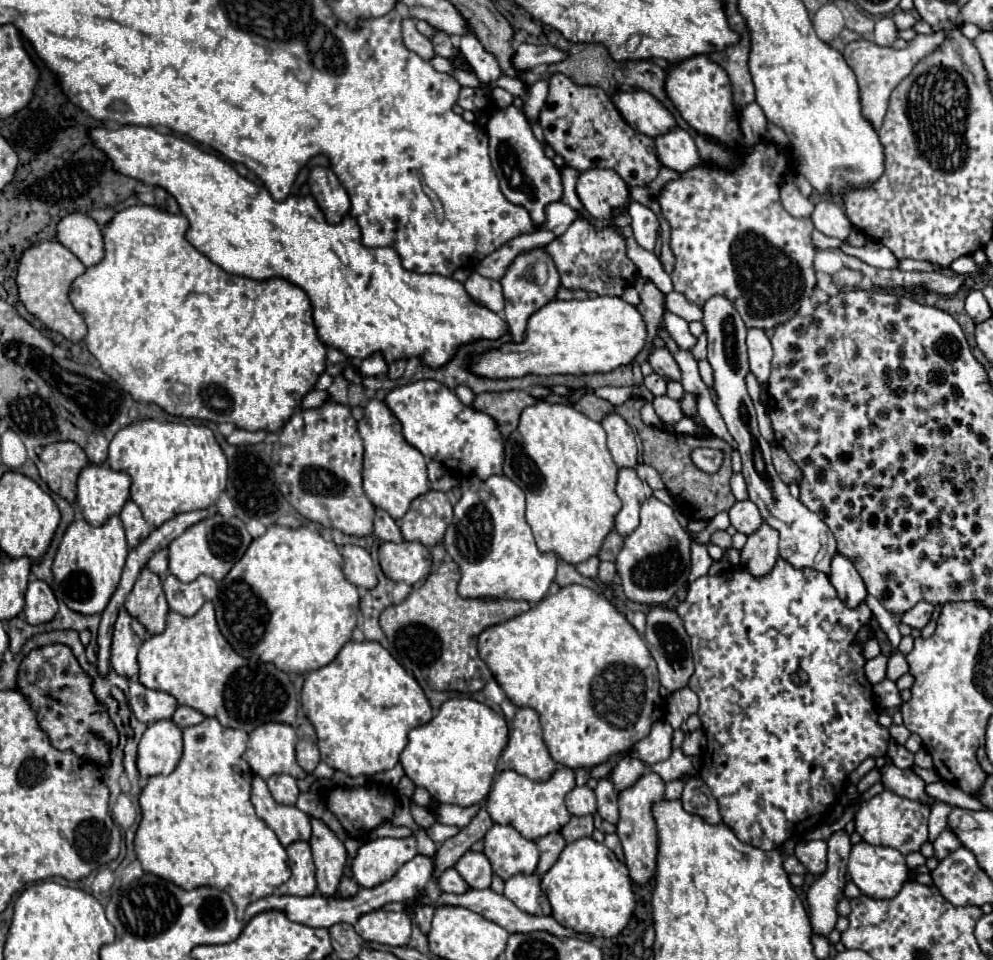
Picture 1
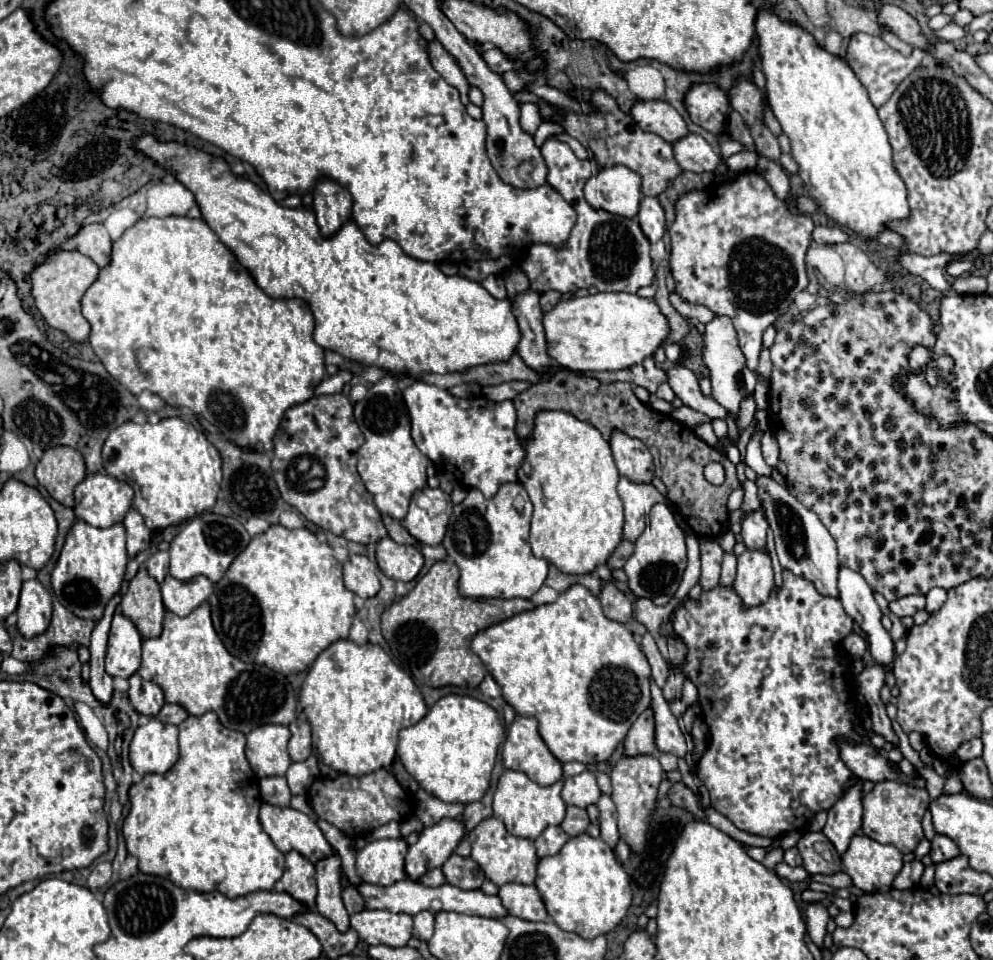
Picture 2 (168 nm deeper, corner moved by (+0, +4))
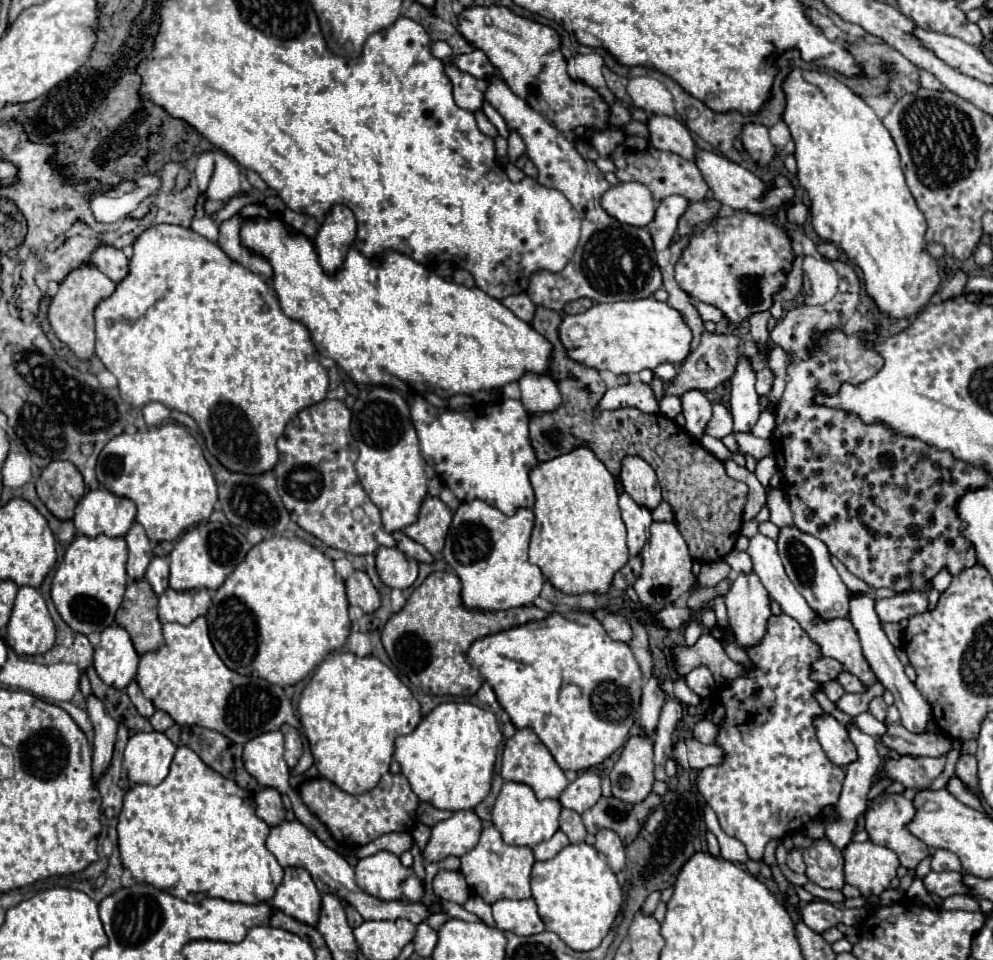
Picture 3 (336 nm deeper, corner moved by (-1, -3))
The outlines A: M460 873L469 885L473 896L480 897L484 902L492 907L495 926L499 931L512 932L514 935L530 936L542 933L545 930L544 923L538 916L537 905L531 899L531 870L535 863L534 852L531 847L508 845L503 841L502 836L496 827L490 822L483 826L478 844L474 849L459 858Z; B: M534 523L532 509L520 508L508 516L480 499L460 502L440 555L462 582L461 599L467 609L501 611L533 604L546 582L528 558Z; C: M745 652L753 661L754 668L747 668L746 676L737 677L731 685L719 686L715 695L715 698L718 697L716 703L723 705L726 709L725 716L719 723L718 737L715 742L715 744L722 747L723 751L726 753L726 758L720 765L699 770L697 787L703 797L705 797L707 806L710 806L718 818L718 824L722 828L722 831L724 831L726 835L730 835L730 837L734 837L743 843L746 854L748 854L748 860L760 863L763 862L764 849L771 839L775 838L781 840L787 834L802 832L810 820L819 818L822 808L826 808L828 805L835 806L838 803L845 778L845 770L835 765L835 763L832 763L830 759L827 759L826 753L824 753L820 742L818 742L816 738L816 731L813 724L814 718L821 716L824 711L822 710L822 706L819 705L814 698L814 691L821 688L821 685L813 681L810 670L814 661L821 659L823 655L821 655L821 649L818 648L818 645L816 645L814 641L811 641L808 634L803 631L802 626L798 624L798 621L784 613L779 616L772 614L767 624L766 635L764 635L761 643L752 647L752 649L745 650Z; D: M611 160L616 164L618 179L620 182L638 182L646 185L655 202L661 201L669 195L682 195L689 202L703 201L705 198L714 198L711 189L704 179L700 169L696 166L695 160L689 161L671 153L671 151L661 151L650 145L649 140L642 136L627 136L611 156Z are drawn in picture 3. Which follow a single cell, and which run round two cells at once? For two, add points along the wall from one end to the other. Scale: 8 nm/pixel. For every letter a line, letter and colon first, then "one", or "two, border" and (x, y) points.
A: two, border (530, 898), (500, 898), (490, 905)
B: one
C: one
D: one

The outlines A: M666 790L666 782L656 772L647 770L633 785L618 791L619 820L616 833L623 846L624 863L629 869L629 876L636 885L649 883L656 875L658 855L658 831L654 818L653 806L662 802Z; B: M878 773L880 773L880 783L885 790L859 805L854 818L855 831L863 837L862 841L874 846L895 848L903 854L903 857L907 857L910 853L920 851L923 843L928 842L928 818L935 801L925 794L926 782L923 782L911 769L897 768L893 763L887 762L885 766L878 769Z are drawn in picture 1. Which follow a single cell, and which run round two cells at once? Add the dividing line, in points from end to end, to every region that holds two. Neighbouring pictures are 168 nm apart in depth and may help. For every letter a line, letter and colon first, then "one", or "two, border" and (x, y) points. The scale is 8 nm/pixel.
A: one
B: two, border (885, 789), (901, 796), (918, 799), (930, 806)

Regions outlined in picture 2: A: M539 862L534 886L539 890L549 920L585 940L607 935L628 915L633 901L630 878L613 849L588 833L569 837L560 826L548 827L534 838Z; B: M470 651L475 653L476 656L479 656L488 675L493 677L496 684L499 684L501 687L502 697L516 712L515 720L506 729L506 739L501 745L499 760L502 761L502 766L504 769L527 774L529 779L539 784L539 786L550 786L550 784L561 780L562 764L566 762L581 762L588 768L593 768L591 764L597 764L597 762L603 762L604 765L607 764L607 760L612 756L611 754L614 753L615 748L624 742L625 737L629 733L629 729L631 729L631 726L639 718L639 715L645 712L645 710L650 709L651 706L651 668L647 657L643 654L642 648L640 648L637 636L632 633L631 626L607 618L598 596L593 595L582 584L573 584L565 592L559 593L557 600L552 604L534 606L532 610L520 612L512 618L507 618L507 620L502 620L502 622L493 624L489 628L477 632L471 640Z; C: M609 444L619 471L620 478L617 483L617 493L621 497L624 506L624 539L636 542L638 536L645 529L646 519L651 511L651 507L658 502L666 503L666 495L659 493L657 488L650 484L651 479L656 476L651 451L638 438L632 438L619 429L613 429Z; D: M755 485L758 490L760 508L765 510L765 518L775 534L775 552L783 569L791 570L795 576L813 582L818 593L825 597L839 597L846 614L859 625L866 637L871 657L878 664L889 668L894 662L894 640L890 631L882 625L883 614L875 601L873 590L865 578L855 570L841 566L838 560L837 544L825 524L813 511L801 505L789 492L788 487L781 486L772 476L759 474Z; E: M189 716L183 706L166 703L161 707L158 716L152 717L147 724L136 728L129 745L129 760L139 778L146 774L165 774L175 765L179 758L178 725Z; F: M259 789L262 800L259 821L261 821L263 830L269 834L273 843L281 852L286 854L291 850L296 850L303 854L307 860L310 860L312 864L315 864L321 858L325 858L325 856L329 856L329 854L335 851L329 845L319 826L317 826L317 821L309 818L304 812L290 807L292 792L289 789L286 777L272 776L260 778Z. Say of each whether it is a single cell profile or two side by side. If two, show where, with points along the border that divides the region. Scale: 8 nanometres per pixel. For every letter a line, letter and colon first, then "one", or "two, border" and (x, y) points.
A: two, border (569, 837), (553, 855), (546, 855), (540, 858)
B: two, border (516, 714), (532, 715), (536, 719), (538, 734), (550, 753), (561, 764)
C: two, border (620, 477), (625, 475), (634, 481), (647, 481), (649, 483)
D: two, border (840, 565), (837, 573), (838, 596)
E: two, border (156, 716), (166, 723), (173, 723), (177, 726)
F: two, border (262, 801), (264, 800), (281, 807), (289, 807)

